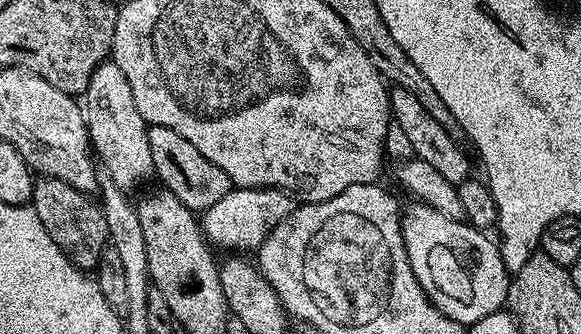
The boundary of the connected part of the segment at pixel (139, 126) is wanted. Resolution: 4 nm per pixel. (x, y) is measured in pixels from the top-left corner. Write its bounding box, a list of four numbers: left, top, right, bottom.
[82,62,154,190]

